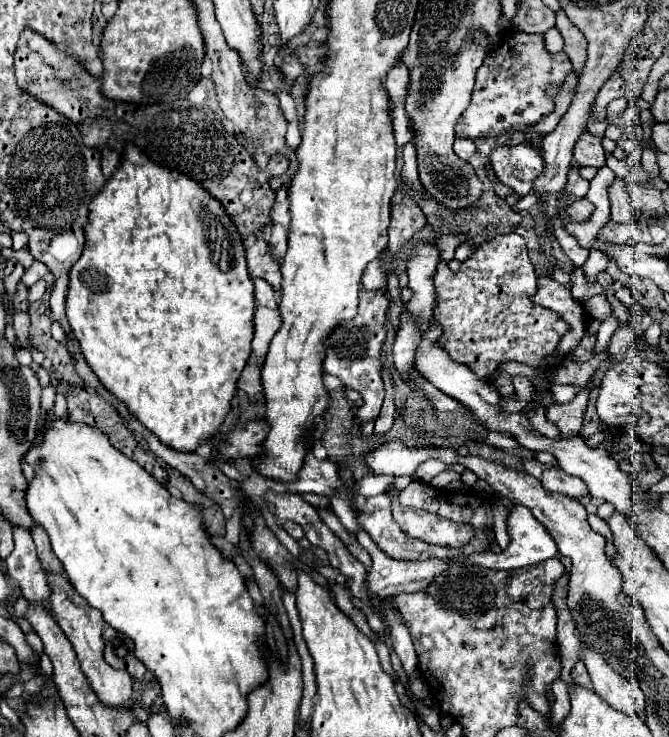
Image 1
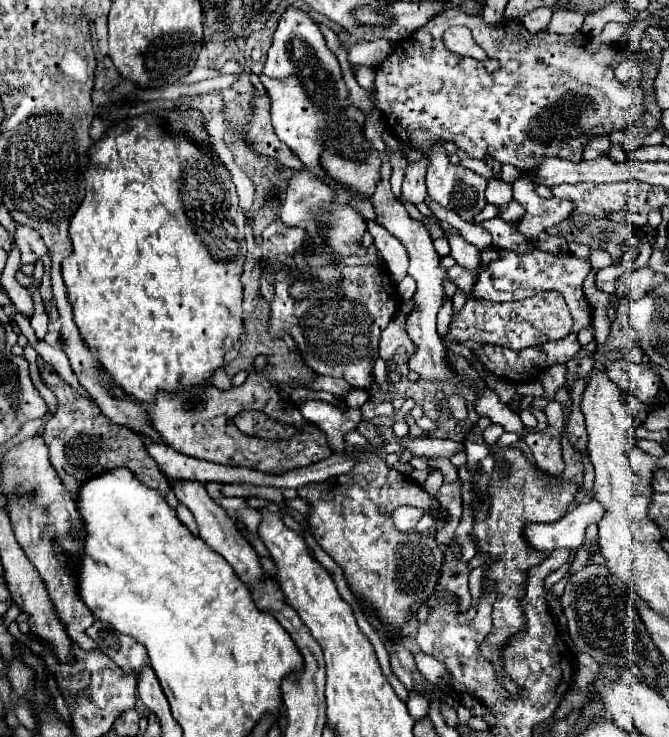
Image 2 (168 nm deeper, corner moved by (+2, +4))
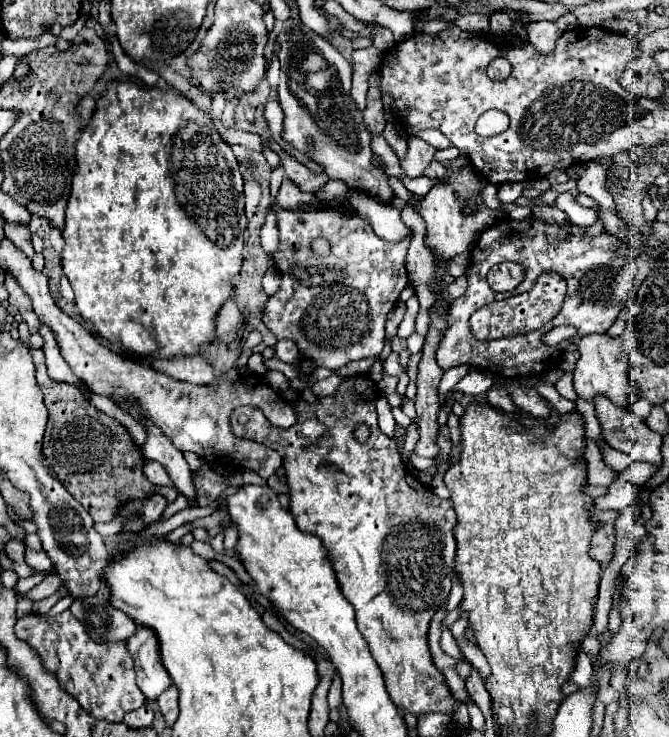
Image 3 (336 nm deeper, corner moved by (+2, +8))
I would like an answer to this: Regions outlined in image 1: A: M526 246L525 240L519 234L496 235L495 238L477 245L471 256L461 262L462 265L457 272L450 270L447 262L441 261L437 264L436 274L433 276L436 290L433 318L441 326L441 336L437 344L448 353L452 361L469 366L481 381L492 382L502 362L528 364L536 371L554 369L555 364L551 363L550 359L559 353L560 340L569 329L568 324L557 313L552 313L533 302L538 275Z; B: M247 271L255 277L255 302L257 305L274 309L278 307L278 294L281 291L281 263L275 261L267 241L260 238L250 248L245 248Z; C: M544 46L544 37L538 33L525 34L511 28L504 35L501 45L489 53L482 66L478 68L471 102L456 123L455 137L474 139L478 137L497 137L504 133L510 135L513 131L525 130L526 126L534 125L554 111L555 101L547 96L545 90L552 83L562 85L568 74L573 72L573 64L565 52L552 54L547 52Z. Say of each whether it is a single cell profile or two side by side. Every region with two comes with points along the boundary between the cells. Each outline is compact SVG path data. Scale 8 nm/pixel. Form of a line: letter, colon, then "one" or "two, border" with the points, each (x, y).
A: one
B: two, border (253, 276), (261, 277), (279, 292)
C: one

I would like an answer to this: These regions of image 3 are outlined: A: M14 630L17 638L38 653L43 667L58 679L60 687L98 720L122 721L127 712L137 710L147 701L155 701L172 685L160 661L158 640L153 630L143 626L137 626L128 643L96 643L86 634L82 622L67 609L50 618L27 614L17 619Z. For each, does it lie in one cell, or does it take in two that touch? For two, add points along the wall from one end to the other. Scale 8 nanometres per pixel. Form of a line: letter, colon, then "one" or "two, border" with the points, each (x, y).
A: two, border (126, 643), (127, 652), (132, 659), (137, 686), (147, 700)

